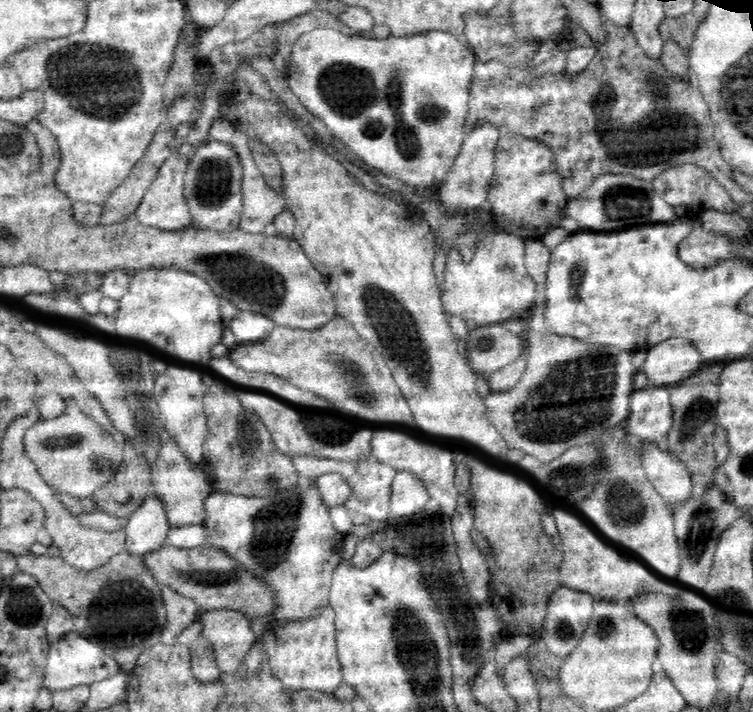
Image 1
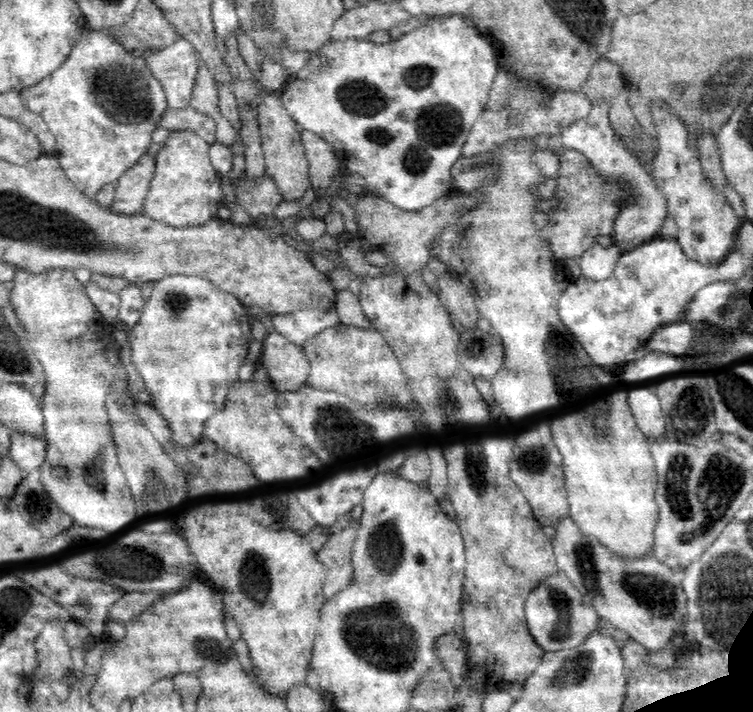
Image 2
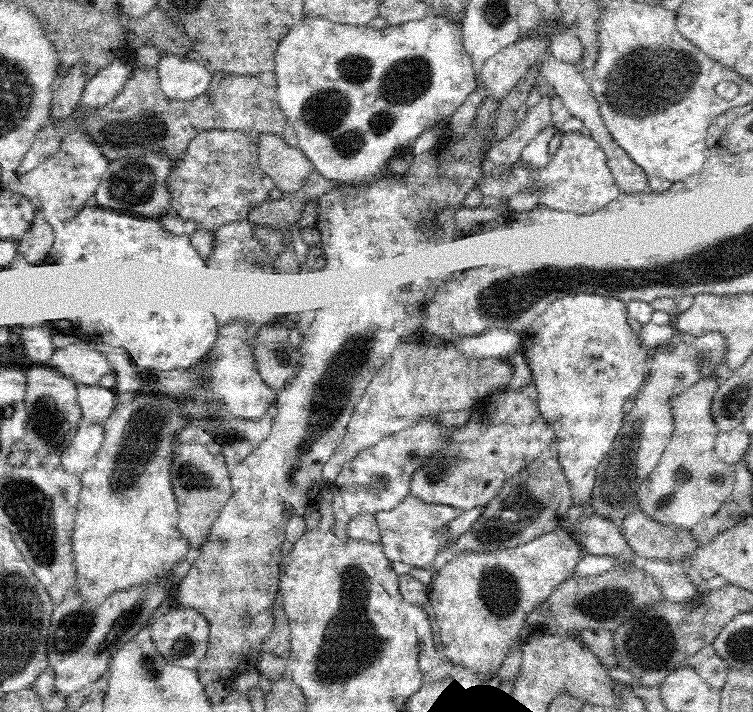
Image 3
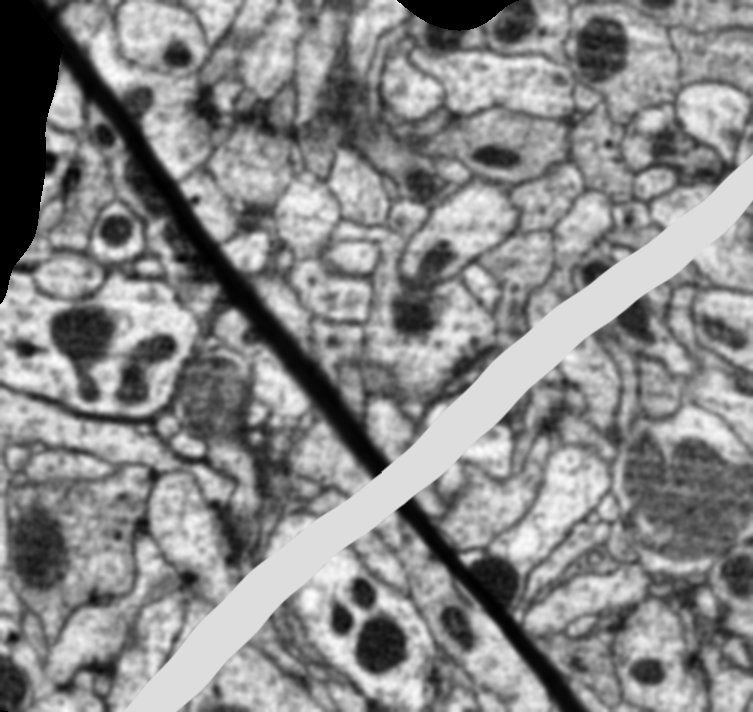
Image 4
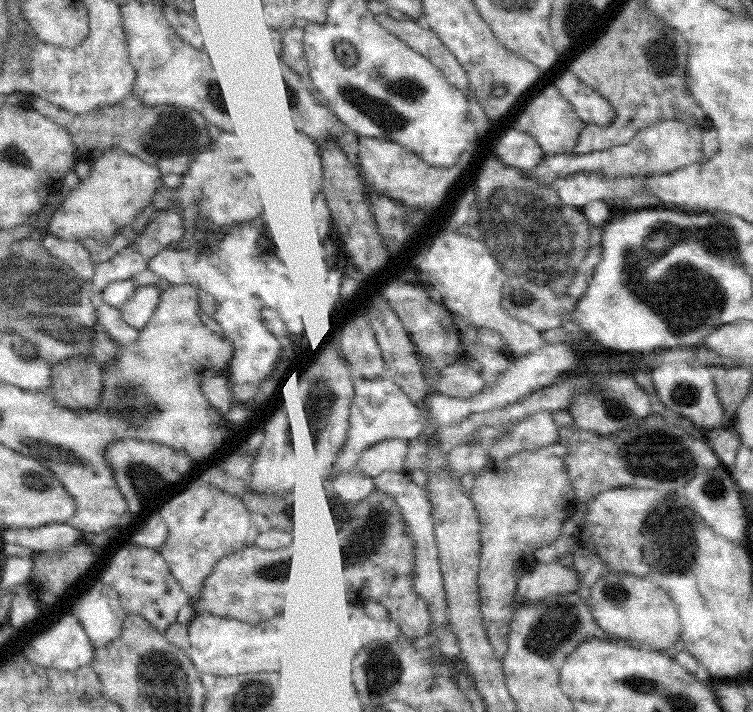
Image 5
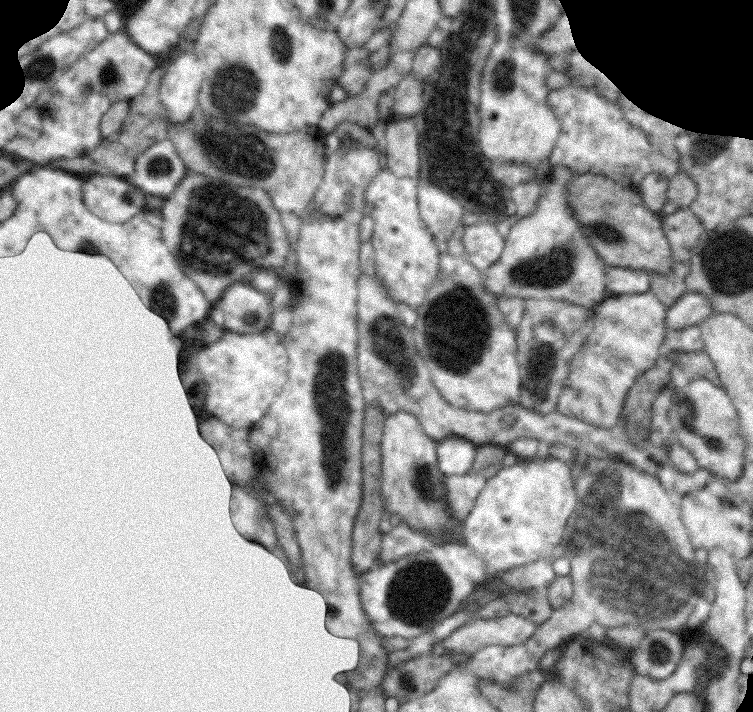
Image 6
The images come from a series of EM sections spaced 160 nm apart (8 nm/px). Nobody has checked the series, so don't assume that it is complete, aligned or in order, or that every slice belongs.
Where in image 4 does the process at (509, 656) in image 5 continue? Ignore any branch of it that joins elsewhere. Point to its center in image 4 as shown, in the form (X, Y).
(253, 14)

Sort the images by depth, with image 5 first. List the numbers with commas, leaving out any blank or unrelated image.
5, 4, 6, 1, 3, 2

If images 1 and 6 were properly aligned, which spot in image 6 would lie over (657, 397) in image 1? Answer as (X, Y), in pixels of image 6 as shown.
(150, 181)

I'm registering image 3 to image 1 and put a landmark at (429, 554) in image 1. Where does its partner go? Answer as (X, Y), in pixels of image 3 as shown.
(321, 573)

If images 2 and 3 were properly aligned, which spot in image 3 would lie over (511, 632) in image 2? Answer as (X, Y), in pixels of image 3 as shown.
(231, 648)

